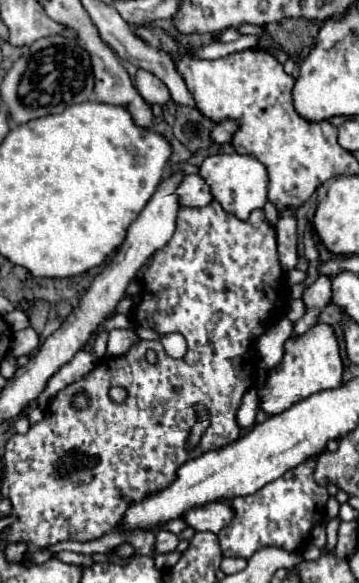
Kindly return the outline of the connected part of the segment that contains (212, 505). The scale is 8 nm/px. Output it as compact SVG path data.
M208 502L184 512L182 520L194 530L218 532L222 530L222 526L226 526L226 522L230 522L232 516L234 512L224 502Z

